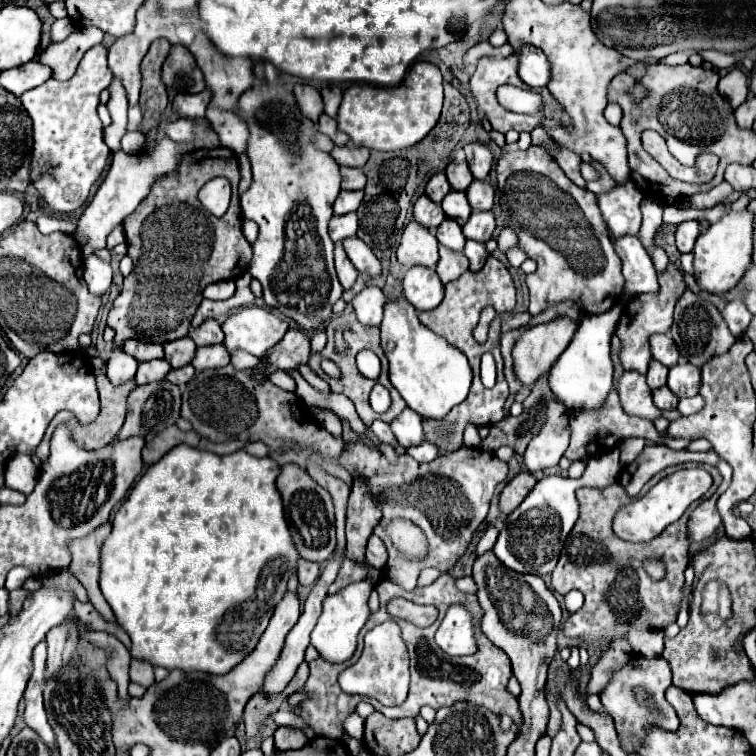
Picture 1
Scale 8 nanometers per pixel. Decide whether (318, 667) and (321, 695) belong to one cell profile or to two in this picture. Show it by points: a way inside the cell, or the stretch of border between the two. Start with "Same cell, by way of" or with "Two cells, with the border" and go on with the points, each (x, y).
Same cell, by way of (318, 681)

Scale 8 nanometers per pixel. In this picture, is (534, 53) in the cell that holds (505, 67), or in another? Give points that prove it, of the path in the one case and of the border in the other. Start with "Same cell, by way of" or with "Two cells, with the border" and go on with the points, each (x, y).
Two cells, with the border (515, 53), (515, 55), (519, 58), (518, 72), (520, 78), (528, 88)

